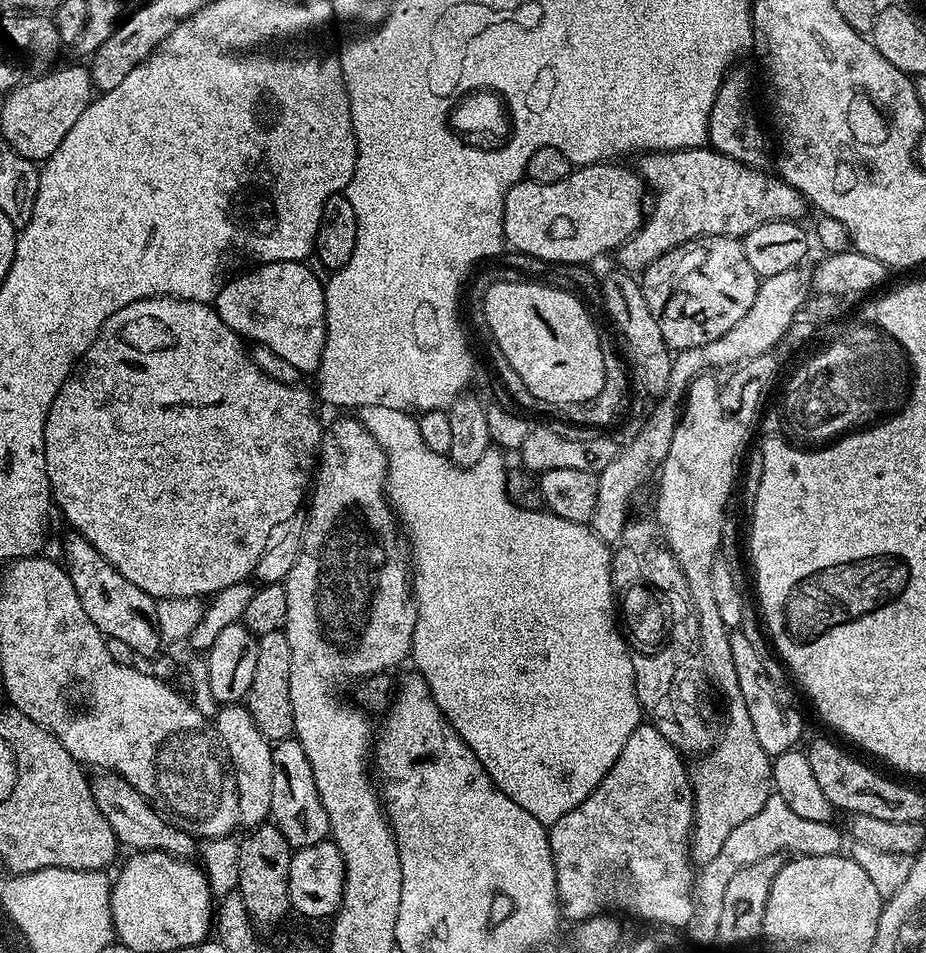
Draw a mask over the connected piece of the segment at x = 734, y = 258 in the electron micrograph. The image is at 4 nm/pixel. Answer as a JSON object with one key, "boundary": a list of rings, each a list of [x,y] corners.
{"boundary":[[[699,236],[696,240],[678,245],[644,269],[642,287],[644,298],[662,330],[662,337],[672,350],[706,346],[706,342],[722,338],[730,326],[742,322],[761,291],[754,266],[750,266],[743,243],[735,236]]]}

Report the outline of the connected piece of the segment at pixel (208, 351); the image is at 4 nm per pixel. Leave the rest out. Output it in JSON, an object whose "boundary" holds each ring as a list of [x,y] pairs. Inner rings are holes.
{"boundary":[[[147,296],[145,300],[135,300],[130,302],[130,306],[122,306],[122,310],[110,314],[110,318],[104,323],[102,330],[86,350],[86,354],[77,363],[72,375],[68,377],[68,381],[62,386],[62,390],[58,390],[58,394],[48,411],[46,426],[44,427],[46,474],[52,487],[52,499],[55,507],[58,512],[61,512],[68,519],[68,524],[72,527],[69,529],[73,533],[86,538],[86,542],[90,542],[90,546],[94,546],[94,550],[98,550],[98,554],[102,554],[102,558],[106,558],[106,562],[110,562],[110,566],[114,566],[114,570],[118,570],[118,574],[122,574],[122,578],[134,582],[134,586],[138,586],[138,590],[146,590],[146,594],[150,594],[158,602],[161,600],[208,598],[225,590],[228,586],[247,581],[255,573],[257,562],[260,561],[262,554],[272,543],[278,530],[283,529],[288,521],[299,513],[296,511],[299,510],[300,503],[302,503],[301,508],[305,503],[306,493],[309,491],[310,481],[313,479],[314,469],[318,463],[322,435],[322,423],[320,424],[319,418],[316,417],[317,401],[314,396],[314,401],[312,401],[311,394],[304,389],[304,386],[274,382],[274,378],[262,374],[262,370],[258,370],[258,366],[253,362],[249,349],[247,347],[244,349],[244,347],[246,347],[245,341],[237,336],[230,326],[226,326],[226,322],[222,322],[222,318],[216,313],[215,307],[211,303],[203,304],[197,300],[179,300],[176,296]]]}

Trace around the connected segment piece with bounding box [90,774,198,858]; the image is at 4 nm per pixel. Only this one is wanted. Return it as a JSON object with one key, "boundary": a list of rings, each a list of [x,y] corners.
{"boundary":[[[96,774],[91,777],[94,802],[98,802],[98,810],[102,810],[102,818],[110,822],[110,830],[114,830],[117,841],[128,850],[138,852],[165,852],[171,856],[192,858],[198,852],[197,837],[183,832],[177,824],[165,818],[130,782],[121,780],[115,774]]]}

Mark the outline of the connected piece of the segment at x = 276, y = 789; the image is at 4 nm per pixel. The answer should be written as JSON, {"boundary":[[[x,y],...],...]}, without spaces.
{"boundary":[[[289,738],[279,741],[273,747],[274,762],[272,788],[270,789],[270,820],[293,850],[314,846],[318,842],[329,839],[330,829],[326,810],[322,806],[322,798],[318,794],[318,786],[314,786],[314,770],[310,770],[310,758],[306,758],[306,750],[302,750],[299,740]]]}

